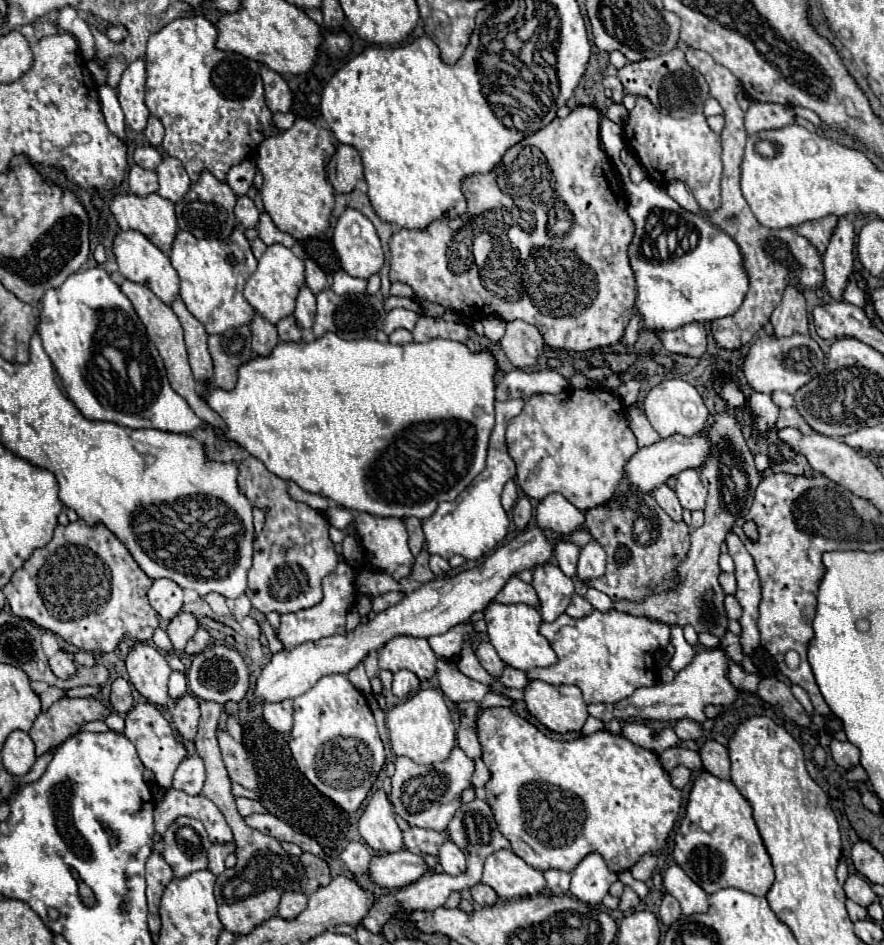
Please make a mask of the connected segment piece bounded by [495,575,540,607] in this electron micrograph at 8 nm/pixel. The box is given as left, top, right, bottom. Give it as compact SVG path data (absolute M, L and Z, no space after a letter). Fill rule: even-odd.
M516 575L510 577L506 581L506 585L502 587L495 597L495 601L498 603L526 603L526 605L532 605L532 607L538 607L538 597L536 597L536 591L532 585L520 581Z

